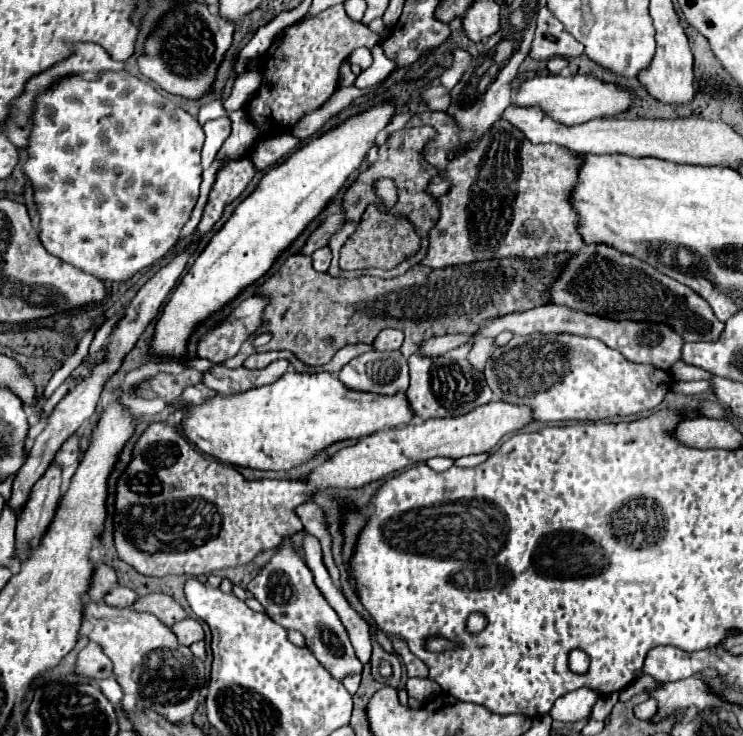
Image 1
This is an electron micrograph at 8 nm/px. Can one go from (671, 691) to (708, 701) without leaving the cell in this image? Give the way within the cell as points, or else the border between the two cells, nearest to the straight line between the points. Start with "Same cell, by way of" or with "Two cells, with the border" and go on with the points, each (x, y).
Same cell, by way of (688, 700)

